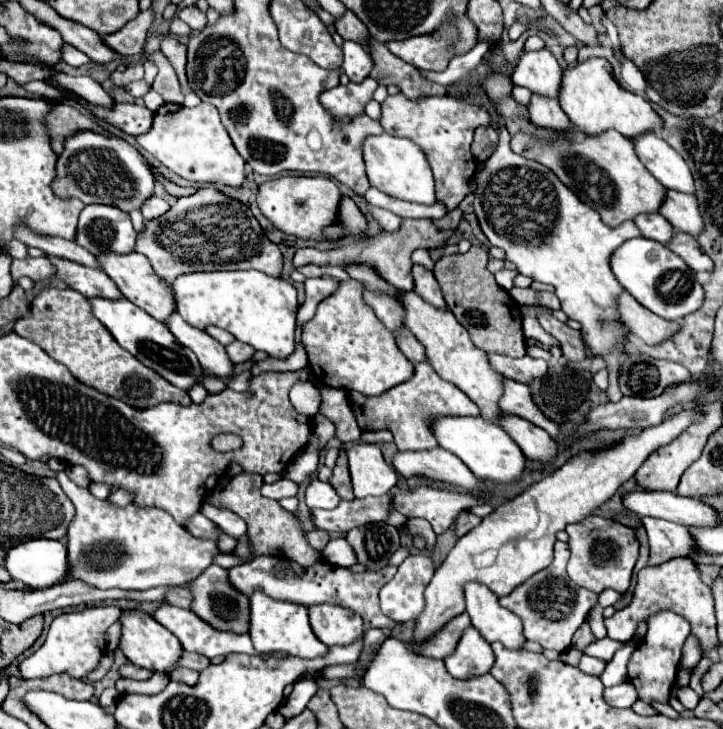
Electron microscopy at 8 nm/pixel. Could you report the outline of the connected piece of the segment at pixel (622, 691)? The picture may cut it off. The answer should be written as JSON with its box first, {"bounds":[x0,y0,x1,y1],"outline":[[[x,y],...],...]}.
{"bounds":[605,681,639,707],"outline":[[[629,681],[605,689],[605,701],[613,707],[631,707],[639,699],[637,691],[633,691],[633,685]]]}

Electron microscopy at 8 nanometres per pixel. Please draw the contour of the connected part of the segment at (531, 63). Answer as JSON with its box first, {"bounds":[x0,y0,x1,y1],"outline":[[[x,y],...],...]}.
{"bounds":[513,49,561,97],"outline":[[[523,49],[517,57],[513,83],[527,87],[539,95],[557,97],[561,83],[561,67],[549,49]]]}

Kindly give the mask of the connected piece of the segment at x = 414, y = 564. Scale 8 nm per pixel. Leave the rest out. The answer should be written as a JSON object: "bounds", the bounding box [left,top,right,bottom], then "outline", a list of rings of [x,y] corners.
{"bounds":[381,555,435,623],"outline":[[[429,555],[407,557],[395,577],[381,589],[381,611],[397,623],[417,619],[425,609],[423,591],[433,573],[435,569]]]}

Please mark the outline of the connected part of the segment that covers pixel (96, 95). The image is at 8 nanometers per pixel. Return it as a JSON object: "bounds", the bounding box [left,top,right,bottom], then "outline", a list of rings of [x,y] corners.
{"bounds":[53,73,113,107],"outline":[[[55,73],[53,79],[57,79],[61,85],[65,85],[67,89],[77,93],[90,103],[97,103],[103,107],[109,107],[113,103],[113,99],[107,95],[103,87],[89,76],[72,77],[63,75],[63,73]]]}

